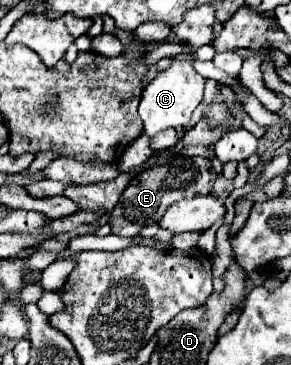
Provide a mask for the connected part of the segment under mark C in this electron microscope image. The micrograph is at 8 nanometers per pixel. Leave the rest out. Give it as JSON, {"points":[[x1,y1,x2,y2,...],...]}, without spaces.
{"points":[[173,60,167,72,159,72,157,78,145,88,139,102,139,116,147,136,155,136,165,128,185,126,185,116,191,116,191,102,199,100,199,88,205,84,205,78,197,74,189,60]]}

